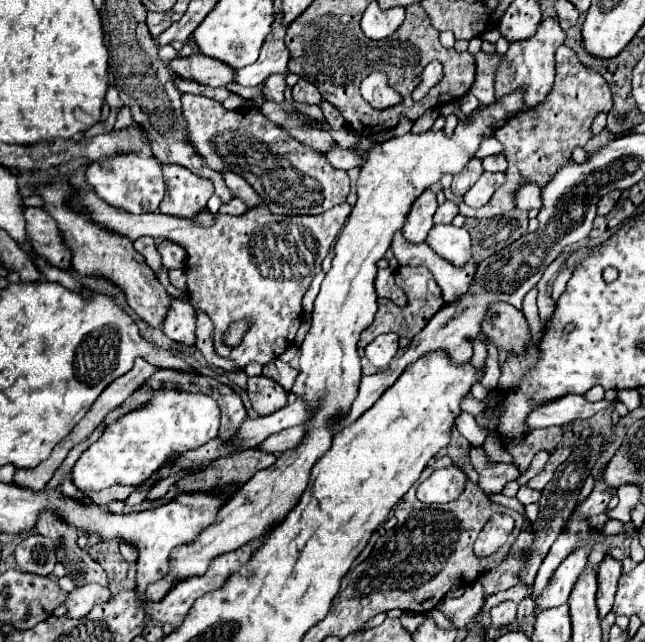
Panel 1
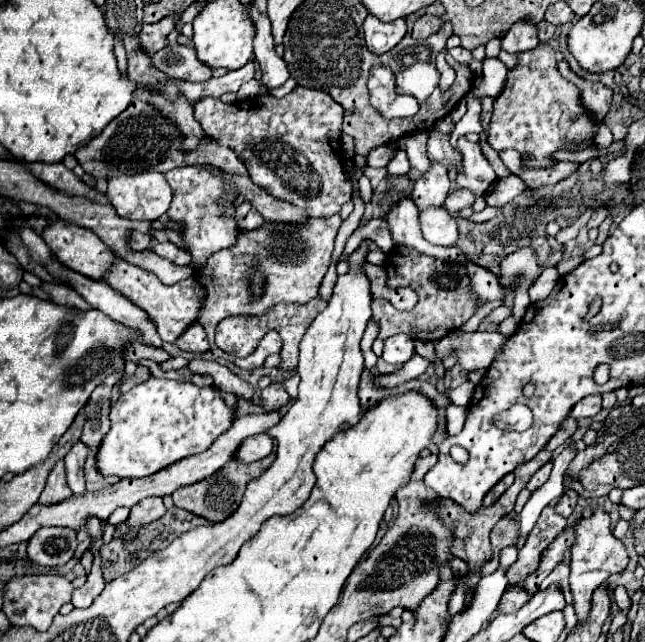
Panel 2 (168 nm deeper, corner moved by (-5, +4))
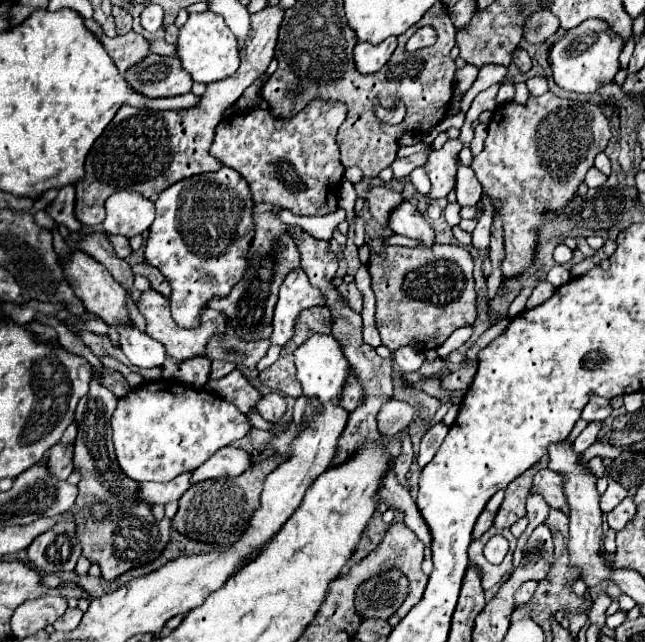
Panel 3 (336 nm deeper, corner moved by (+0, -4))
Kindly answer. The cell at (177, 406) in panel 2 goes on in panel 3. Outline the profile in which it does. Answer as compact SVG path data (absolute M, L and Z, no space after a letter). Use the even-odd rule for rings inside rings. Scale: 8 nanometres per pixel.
M159 380L137 386L127 396L119 398L117 410L113 412L111 418L111 430L113 430L113 444L119 466L129 478L137 482L169 482L183 472L199 468L219 448L229 446L231 442L243 438L251 430L251 424L247 416L239 412L239 408L227 404L227 400L219 400L219 396L209 394L207 390L193 390L193 388L185 390L179 384Z

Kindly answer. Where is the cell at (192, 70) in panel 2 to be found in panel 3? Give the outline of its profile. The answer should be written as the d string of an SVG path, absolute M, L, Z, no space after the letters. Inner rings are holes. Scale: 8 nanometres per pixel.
M159 54L145 56L139 64L125 72L127 84L133 92L145 98L169 98L191 90L193 80L179 64L179 58L165 58Z

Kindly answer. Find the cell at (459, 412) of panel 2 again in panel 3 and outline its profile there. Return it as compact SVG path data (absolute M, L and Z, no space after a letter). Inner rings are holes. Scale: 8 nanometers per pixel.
M439 422L437 426L433 426L433 428L423 436L419 456L415 458L415 462L417 462L417 466L419 466L419 468L423 468L423 466L425 466L425 464L435 456L437 448L439 448L439 446L441 446L441 442L445 440L447 432L449 432L449 428L447 428L445 424L441 424L441 422Z

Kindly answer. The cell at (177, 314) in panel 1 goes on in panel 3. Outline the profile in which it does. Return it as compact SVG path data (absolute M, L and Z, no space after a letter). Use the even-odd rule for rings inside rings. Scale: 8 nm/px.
M207 358L185 360L181 364L165 360L165 366L161 368L161 376L165 380L181 382L187 388L205 388L209 382L209 374L211 374L211 360Z

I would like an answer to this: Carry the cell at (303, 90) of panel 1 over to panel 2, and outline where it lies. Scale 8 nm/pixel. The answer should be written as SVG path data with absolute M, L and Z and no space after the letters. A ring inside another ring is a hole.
M296 86L288 96L284 98L274 98L274 96L258 96L258 98L248 98L248 100L242 100L242 102L232 102L232 104L224 104L220 102L218 98L200 98L196 104L194 104L194 116L196 120L202 124L206 136L212 136L212 140L216 140L218 144L222 146L228 146L236 152L236 156L246 164L248 172L250 172L250 178L254 184L258 184L260 188L264 188L268 194L276 196L278 200L288 200L292 206L304 210L308 216L312 218L326 218L326 216L334 216L340 212L342 204L348 202L352 198L352 184L348 180L348 176L344 174L342 170L342 150L340 150L340 134L342 134L342 106L336 104L328 92L322 92L322 90L312 90L312 88L304 88L304 86Z

